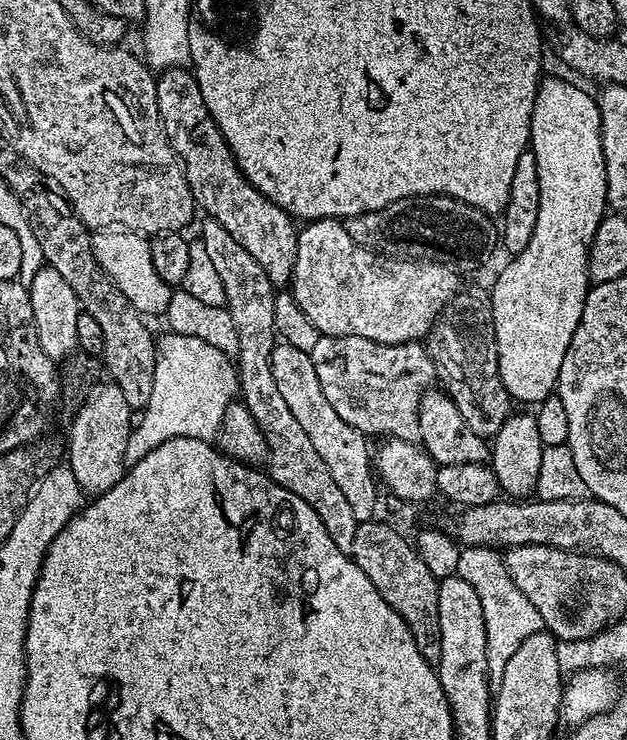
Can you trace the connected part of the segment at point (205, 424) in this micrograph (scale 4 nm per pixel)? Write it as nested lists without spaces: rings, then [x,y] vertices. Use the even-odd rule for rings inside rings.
[[[174,331],[159,337],[154,390],[150,402],[139,413],[126,446],[125,461],[134,465],[150,450],[162,446],[170,438],[198,438],[215,441],[220,434],[220,423],[226,410],[238,396],[238,368],[227,352]]]

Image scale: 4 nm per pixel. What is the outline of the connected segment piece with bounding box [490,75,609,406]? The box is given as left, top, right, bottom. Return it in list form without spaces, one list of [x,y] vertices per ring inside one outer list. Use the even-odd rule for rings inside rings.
[[[545,75],[541,79],[540,86],[536,90],[534,98],[534,110],[532,111],[532,139],[530,151],[538,162],[538,222],[534,226],[534,235],[526,250],[522,250],[517,256],[511,257],[508,265],[500,272],[500,277],[490,284],[492,293],[492,317],[494,318],[494,334],[498,342],[498,370],[502,378],[502,386],[506,386],[509,397],[513,401],[521,400],[521,405],[540,406],[556,391],[558,382],[558,370],[562,370],[562,358],[566,358],[566,350],[570,350],[570,342],[574,338],[574,330],[578,330],[578,322],[582,318],[582,310],[586,306],[586,298],[590,281],[588,279],[588,242],[594,238],[594,230],[598,230],[600,219],[606,214],[609,207],[608,183],[606,182],[606,162],[602,154],[602,126],[600,125],[600,105],[597,97],[592,96],[584,88],[563,80],[560,76]]]

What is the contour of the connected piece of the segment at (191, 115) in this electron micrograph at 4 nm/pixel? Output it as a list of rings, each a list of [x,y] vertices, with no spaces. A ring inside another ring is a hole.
[[[187,67],[168,68],[156,76],[156,97],[160,125],[180,158],[197,205],[203,211],[205,208],[207,215],[217,220],[256,259],[258,266],[266,270],[272,285],[287,285],[294,270],[297,225],[293,217],[266,199],[240,173],[228,143],[222,138],[210,110],[206,110],[206,102],[202,102],[202,90],[198,90],[196,77]]]

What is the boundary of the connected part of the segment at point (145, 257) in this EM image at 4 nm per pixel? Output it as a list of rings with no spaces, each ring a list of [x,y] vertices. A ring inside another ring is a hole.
[[[117,228],[97,231],[91,237],[92,253],[96,263],[116,285],[120,293],[141,312],[141,315],[163,315],[167,311],[173,291],[171,285],[162,282],[162,278],[154,270],[149,239],[141,233]]]

